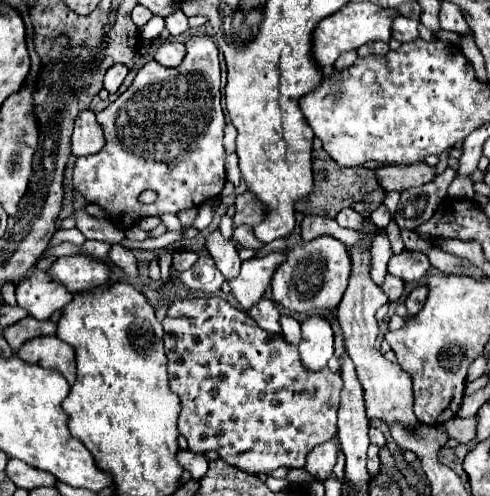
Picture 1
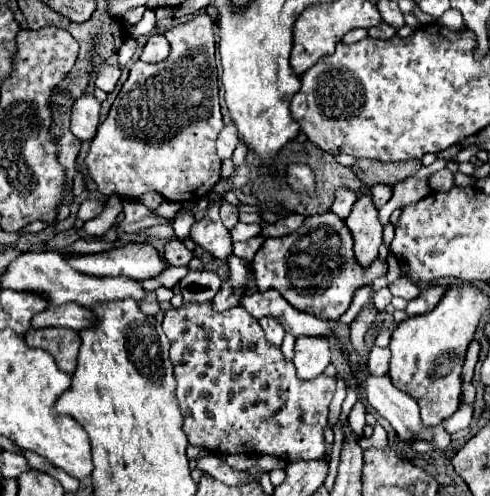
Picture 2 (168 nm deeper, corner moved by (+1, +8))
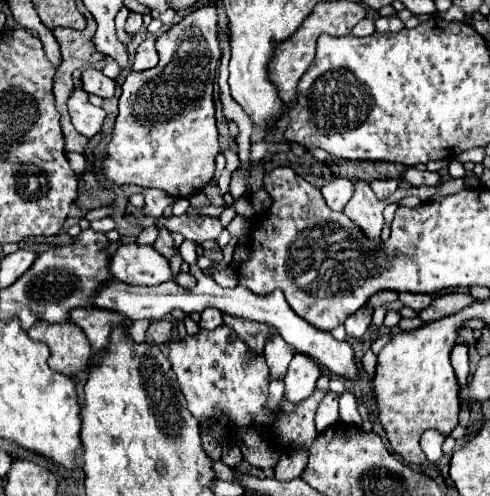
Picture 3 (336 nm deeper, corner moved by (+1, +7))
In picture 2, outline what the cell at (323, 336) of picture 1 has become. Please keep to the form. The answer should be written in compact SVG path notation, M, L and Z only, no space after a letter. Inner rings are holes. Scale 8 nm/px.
M313 338L295 340L293 364L301 380L311 380L323 374L323 370L329 364L329 358L331 358L331 352L329 352L327 340L313 340Z

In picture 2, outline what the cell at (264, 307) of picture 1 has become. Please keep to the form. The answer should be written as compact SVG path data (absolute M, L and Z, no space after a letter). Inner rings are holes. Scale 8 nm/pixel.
M259 320L259 324L261 324L261 328L265 332L265 338L269 340L269 344L271 346L281 346L283 336L285 336L281 324L277 324L277 320Z

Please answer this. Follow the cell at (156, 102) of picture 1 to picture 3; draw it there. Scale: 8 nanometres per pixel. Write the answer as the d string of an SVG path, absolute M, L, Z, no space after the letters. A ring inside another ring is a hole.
M213 5L201 7L185 15L177 25L157 39L161 61L149 71L131 71L123 83L119 97L119 115L107 145L107 155L101 161L103 175L115 185L133 183L143 189L161 189L173 199L199 193L215 173L215 157L219 155L219 131L215 119L213 81L221 59L217 43L217 13Z

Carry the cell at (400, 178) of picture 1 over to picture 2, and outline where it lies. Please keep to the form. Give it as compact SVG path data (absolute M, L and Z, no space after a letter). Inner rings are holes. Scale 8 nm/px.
M357 160L351 166L351 170L365 186L375 186L375 184L395 186L397 182L415 174L419 168L421 168L419 160L407 160L401 164L381 164L379 160Z

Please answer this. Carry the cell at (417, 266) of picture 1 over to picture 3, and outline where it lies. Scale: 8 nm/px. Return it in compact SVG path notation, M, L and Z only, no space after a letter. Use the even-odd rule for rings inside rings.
M367 301L367 305L363 305L357 313L353 313L353 317L349 317L345 321L347 335L351 335L351 337L363 337L363 333L371 325L371 317L373 317L373 307L371 307L371 301Z

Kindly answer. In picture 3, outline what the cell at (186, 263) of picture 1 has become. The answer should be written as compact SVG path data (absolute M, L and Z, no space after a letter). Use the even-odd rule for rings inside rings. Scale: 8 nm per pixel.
M159 229L159 237L157 237L157 241L153 243L153 247L155 247L163 257L167 257L169 261L179 253L179 249L175 247L175 243L173 243L173 239L171 239L171 233L169 233L167 229Z

